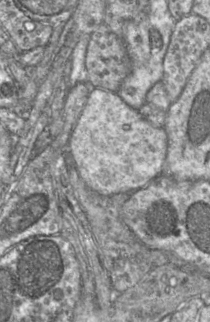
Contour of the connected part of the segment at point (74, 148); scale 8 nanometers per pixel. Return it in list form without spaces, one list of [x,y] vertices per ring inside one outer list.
[[[91,88],[67,148],[85,185],[100,195],[111,196],[137,191],[163,174],[167,145],[163,127],[151,125],[117,93]]]

